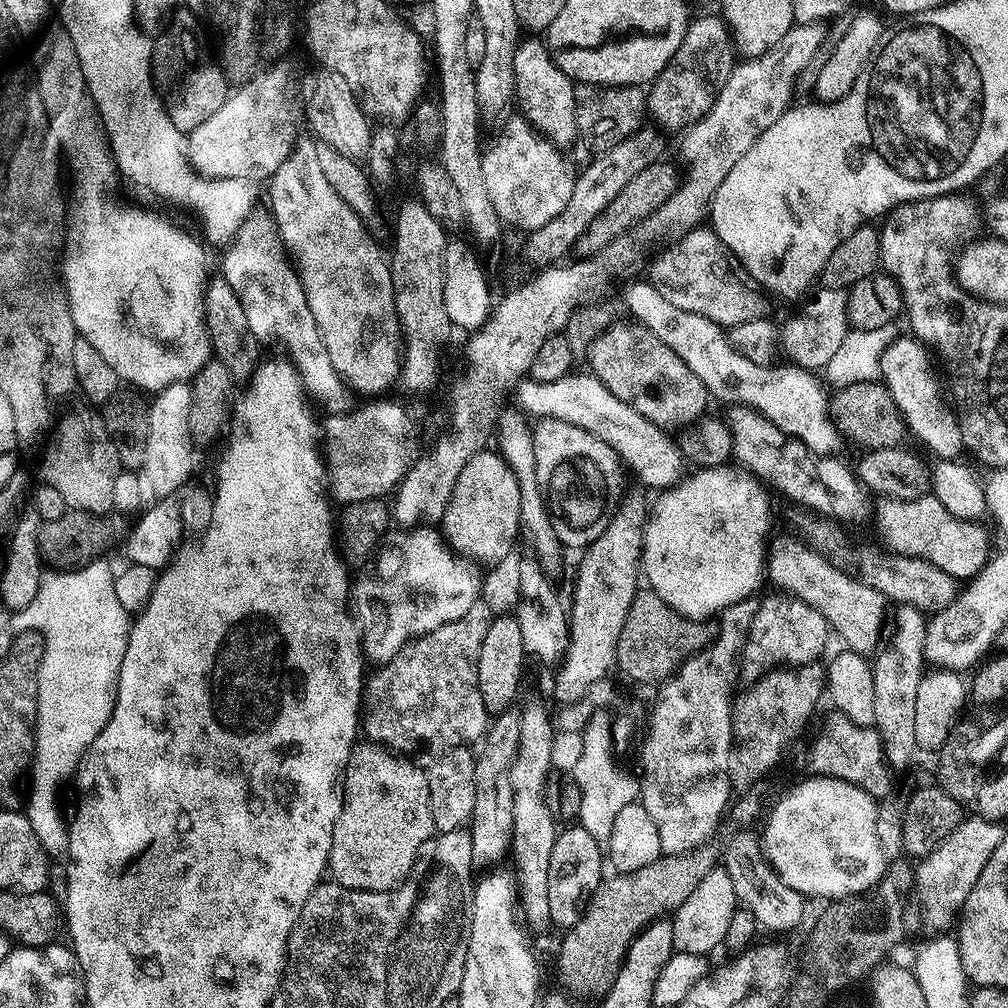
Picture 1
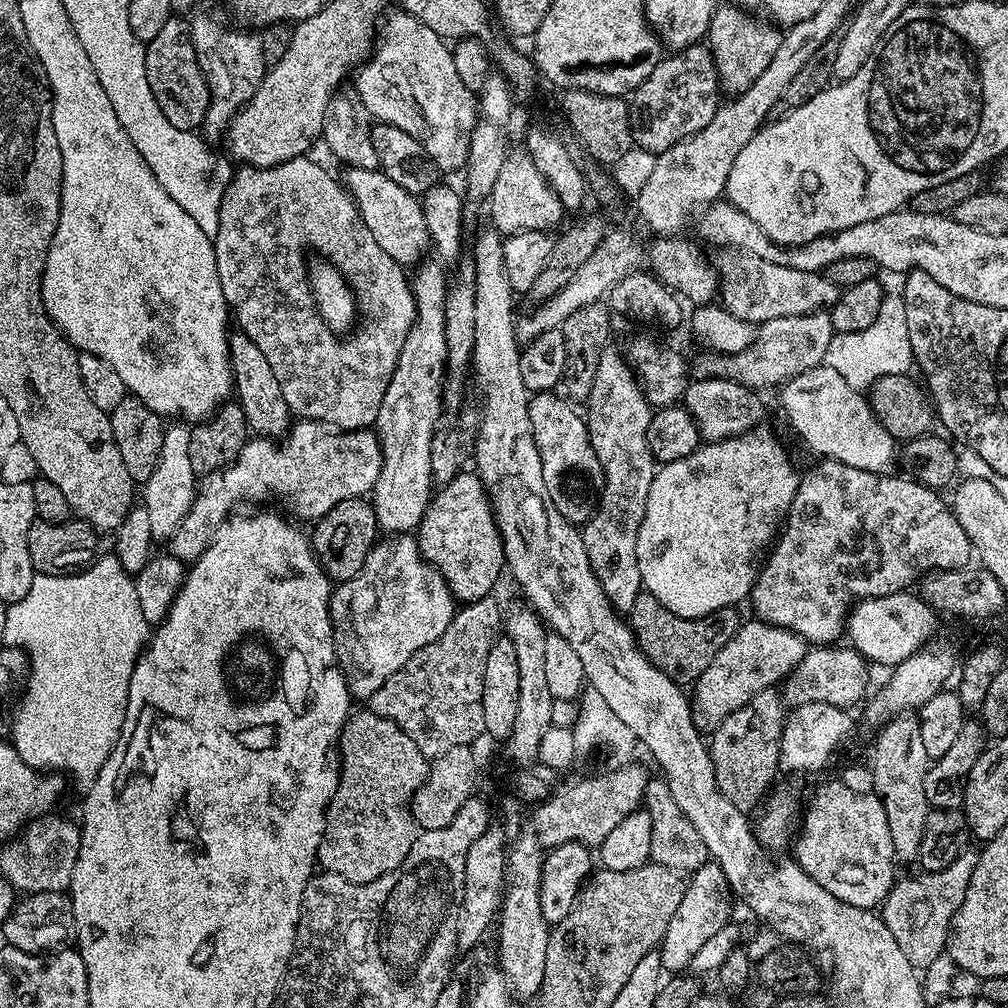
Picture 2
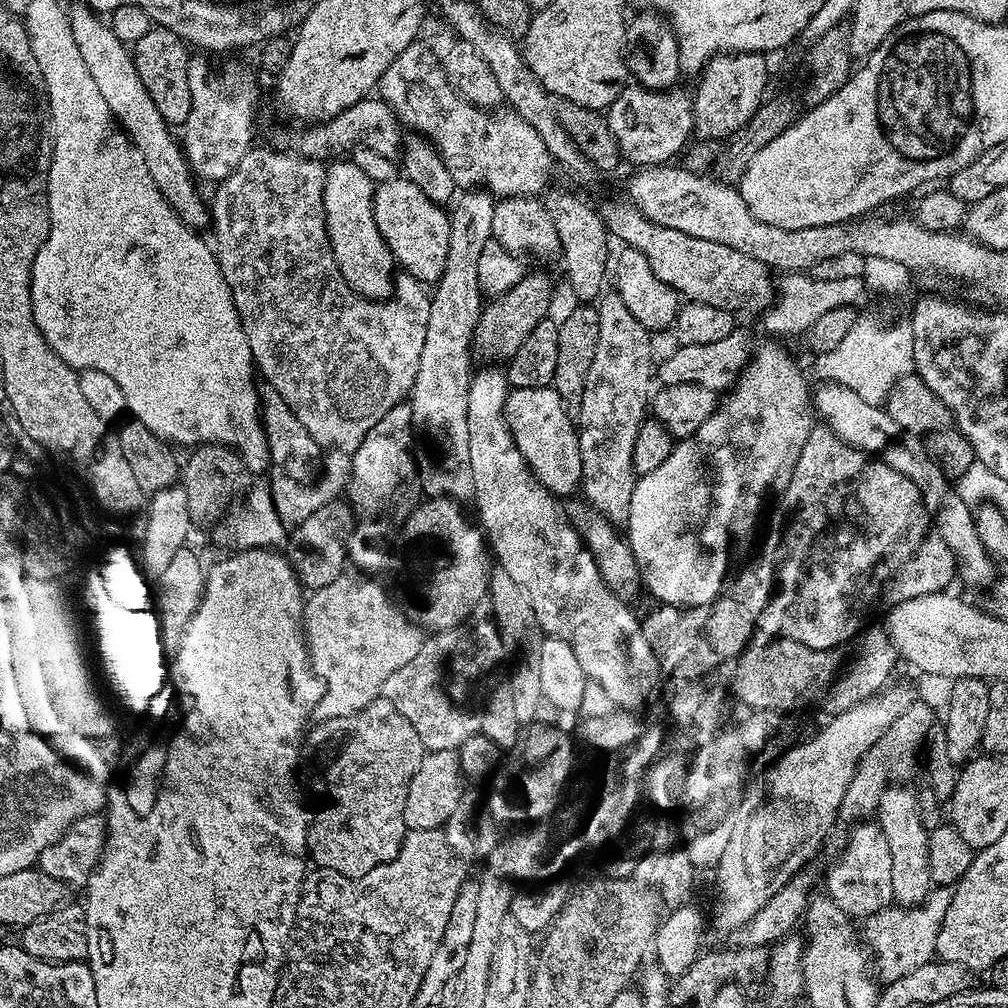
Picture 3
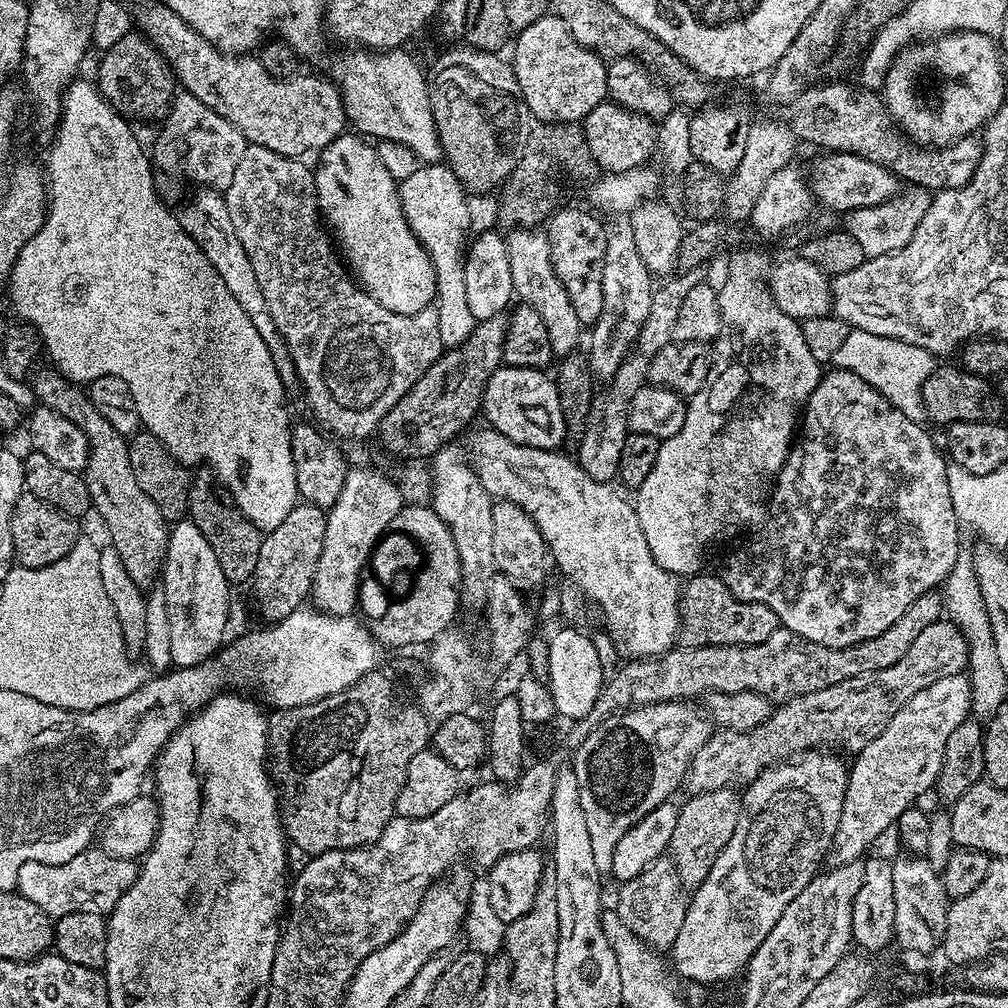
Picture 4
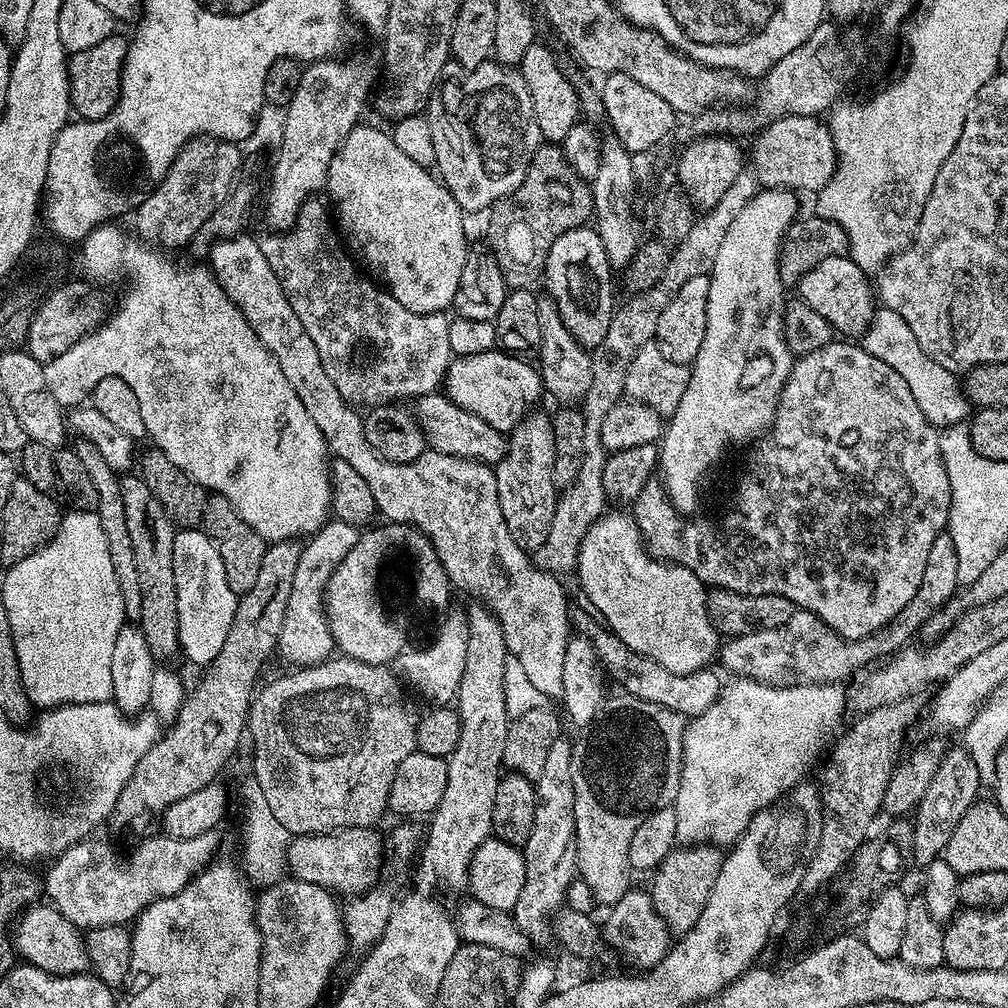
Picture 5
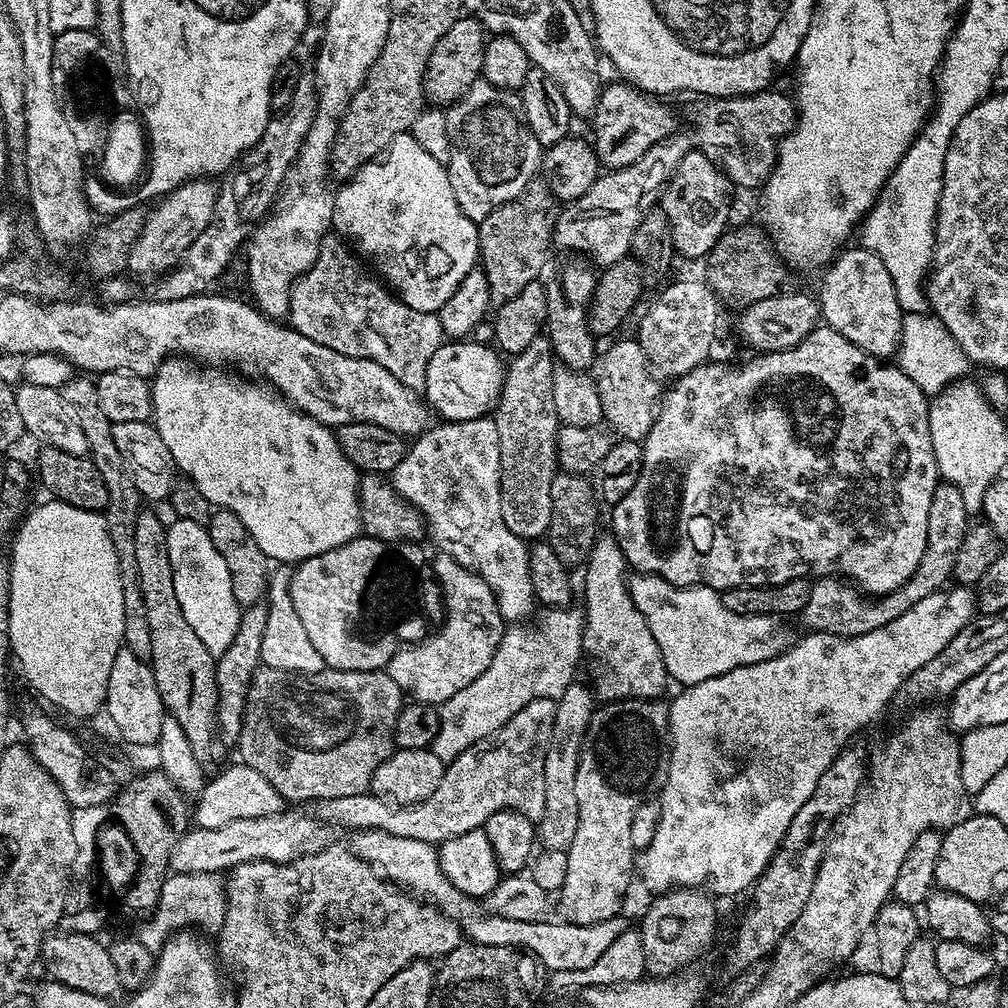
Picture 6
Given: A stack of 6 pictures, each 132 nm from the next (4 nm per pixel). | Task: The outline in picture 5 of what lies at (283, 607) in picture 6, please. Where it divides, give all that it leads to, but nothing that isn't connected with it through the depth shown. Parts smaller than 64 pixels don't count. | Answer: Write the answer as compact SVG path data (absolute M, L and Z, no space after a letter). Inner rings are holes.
M335 518L329 519L307 537L298 558L298 570L294 570L290 602L286 602L286 618L282 618L282 632L278 634L276 643L279 655L284 655L292 663L290 665L313 666L333 655L332 635L328 616L324 612L324 591L330 582L330 574L334 574L338 562L342 562L342 558L346 558L346 554L354 550L354 542L358 542L359 537L357 525Z

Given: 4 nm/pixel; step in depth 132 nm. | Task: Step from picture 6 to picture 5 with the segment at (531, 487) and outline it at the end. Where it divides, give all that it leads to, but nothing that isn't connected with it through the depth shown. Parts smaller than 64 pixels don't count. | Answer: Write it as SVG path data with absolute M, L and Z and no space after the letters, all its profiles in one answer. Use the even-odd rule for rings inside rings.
M533 411L512 429L504 457L494 465L498 502L510 534L518 546L532 554L546 541L554 518L558 489L554 478L554 436L551 415Z

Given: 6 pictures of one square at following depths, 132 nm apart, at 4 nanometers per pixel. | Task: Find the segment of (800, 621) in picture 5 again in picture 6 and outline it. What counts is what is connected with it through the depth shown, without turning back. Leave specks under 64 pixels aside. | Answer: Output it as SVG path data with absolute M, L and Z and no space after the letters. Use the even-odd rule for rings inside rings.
M937 483L934 499L930 502L930 522L926 526L926 550L922 554L922 562L918 562L918 570L914 570L911 578L888 596L868 599L851 583L836 576L817 579L808 589L808 601L802 613L805 629L832 632L835 636L857 636L878 630L886 626L886 622L894 622L894 618L906 614L910 606L922 602L922 598L930 598L930 594L941 591L952 580L956 555L960 552L969 526L970 514L966 510L966 502L962 502L960 491L953 484Z

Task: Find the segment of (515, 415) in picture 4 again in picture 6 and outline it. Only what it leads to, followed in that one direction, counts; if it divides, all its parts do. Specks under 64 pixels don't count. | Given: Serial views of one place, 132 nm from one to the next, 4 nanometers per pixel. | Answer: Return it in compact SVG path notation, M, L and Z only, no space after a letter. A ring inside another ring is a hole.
M456 338L451 342L441 344L438 350L434 350L434 356L426 366L426 378L422 385L422 396L429 409L440 415L444 422L459 422L473 420L479 416L487 416L500 402L500 395L504 386L505 361L501 353L495 347L479 344L471 338Z

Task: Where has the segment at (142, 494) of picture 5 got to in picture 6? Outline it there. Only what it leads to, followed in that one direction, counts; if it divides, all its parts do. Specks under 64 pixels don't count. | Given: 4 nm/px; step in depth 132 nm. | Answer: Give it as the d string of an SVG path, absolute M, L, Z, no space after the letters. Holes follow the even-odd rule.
M141 510L136 515L136 525L134 526L134 558L138 558L138 578L142 586L142 602L146 602L146 618L150 621L150 650L152 651L152 673L154 674L154 682L158 686L158 694L164 703L164 711L167 715L175 718L178 726L182 726L183 732L186 733L186 738L190 740L190 746L198 754L204 754L204 751L211 746L212 740L214 744L214 737L217 735L216 730L216 708L218 706L218 682L216 681L216 660L210 654L210 650L206 650L206 646L202 646L202 641L198 639L198 634L194 634L194 629L186 622L186 618L182 615L182 606L178 606L178 597L174 594L174 574L170 570L170 558L166 550L166 534L168 529L165 521L160 521L154 513L148 510Z

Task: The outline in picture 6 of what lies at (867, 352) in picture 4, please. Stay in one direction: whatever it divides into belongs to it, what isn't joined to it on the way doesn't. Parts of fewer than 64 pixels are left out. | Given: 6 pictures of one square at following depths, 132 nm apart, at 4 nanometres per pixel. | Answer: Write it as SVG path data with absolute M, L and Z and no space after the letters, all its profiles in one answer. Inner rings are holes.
M905 313L901 317L900 345L897 348L898 367L915 382L927 396L942 391L953 381L963 379L969 372L970 361L942 322L929 313Z

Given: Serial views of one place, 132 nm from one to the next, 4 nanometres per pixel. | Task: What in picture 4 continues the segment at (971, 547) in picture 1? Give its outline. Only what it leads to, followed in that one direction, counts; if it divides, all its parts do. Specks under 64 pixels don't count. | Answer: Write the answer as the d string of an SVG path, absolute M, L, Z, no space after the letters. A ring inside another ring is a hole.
M842 368L831 371L825 371L821 375L818 386L814 386L808 403L802 409L802 427L799 429L798 439L788 450L786 462L776 473L774 487L770 493L768 515L757 531L761 532L733 560L726 561L724 569L719 569L718 575L737 600L762 602L762 606L774 610L781 625L790 629L795 636L806 638L818 646L849 648L870 638L878 638L882 630L890 630L890 626L894 626L894 622L898 622L898 618L902 618L902 614L910 610L914 598L943 585L944 579L948 577L950 570L954 570L957 560L962 556L962 525L956 519L954 502L950 498L949 461L941 449L940 452L936 449L931 434L923 428L925 425L902 414L902 411L896 409L874 385L868 385L858 374Z

